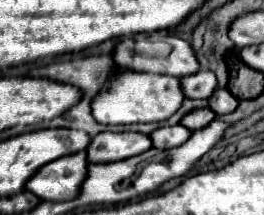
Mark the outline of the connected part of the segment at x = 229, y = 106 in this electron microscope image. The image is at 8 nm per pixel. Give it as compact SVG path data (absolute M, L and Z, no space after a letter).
M217 89L213 91L213 95L207 99L209 101L209 107L217 113L217 115L227 115L227 113L233 113L239 105L239 99L231 95L231 91L227 89Z

